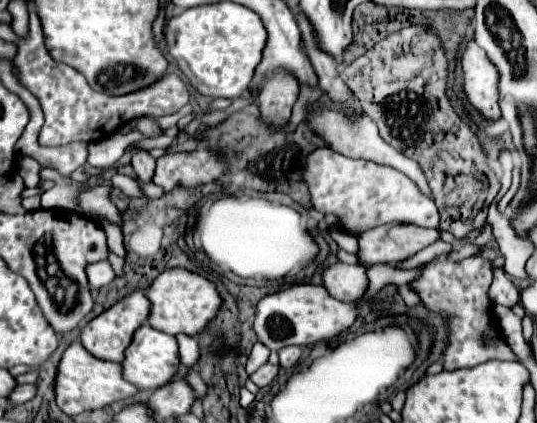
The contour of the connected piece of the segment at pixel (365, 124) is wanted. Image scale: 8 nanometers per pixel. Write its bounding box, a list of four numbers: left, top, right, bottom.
[304,101,432,197]

